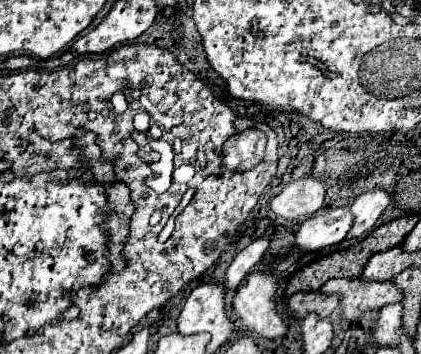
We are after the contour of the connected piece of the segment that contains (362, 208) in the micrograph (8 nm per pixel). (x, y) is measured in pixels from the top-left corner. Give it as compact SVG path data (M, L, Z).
M382 189L368 191L368 193L362 193L360 197L356 197L350 207L354 225L350 227L348 237L360 237L360 235L372 231L376 219L384 213L388 203L390 203L390 195Z

